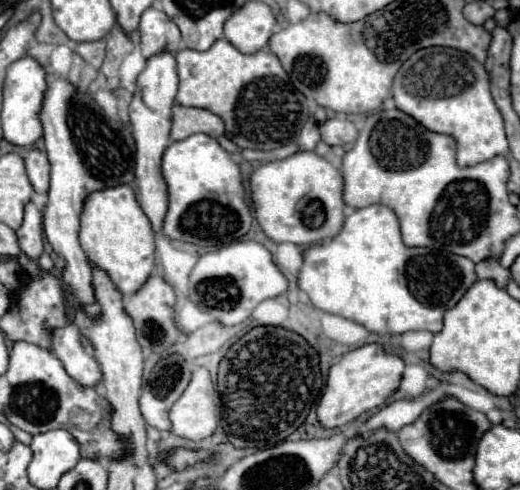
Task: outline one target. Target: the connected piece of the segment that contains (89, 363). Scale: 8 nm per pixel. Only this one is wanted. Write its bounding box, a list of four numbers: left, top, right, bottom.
[51,322,101,386]

